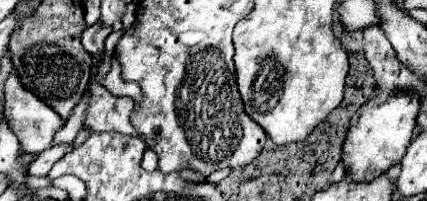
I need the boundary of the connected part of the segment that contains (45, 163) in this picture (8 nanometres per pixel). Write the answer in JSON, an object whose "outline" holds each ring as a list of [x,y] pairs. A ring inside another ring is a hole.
{"outline":[[[73,141],[71,143],[61,143],[61,145],[55,145],[43,153],[37,155],[37,161],[31,163],[31,169],[29,169],[29,175],[47,175],[51,171],[51,167],[69,151],[73,151],[75,145]]]}

